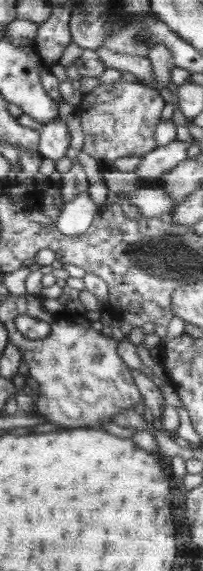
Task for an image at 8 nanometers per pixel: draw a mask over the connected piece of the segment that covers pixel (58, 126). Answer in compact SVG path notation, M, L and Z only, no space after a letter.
M56 117L52 123L44 124L39 131L38 151L43 158L57 161L66 155L70 145L70 132L64 120Z

